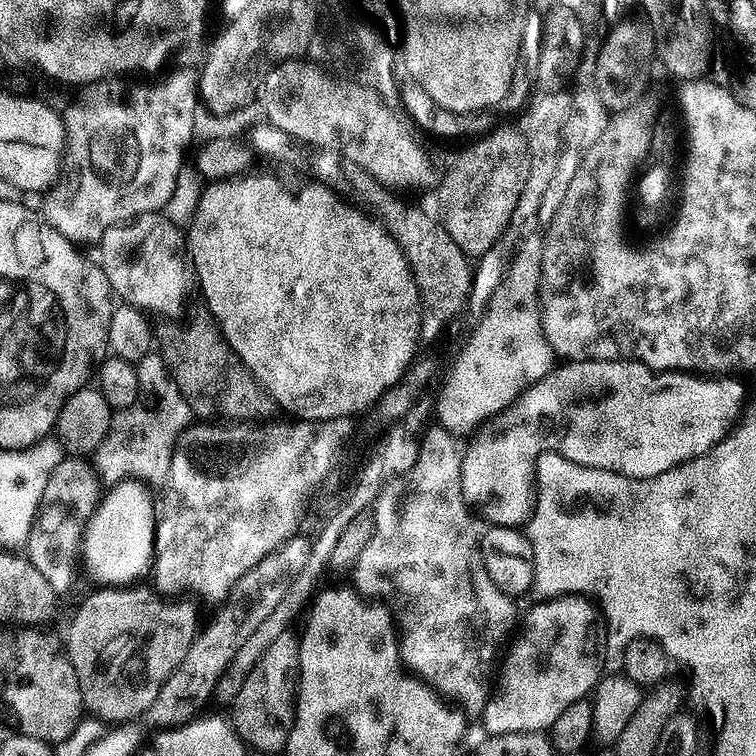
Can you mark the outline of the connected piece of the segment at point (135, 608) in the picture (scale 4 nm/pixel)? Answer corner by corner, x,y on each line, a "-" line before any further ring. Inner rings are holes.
104,586
96,590
100,592
90,593
77,606
68,624
68,633
62,636
62,644
70,666
74,668
84,707
100,722
126,722
136,717
134,715
140,710
147,711
154,698
158,698
158,690
166,678
170,678
178,662
186,658
186,650
190,650
198,635
196,620
186,605
163,608
160,605
161,597
151,587
136,587
140,586

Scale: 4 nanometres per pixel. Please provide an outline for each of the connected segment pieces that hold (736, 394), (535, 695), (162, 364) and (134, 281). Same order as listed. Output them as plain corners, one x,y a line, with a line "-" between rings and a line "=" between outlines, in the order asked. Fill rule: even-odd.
574,360
561,363
561,365
561,368
560,365
553,367
552,371
547,372
540,380
529,384
515,400
507,406
501,407
495,416
480,424
471,439
467,441
467,443
469,442
468,448
466,444
463,449
460,458
462,498
473,513
481,521
483,521
482,519
488,520
484,522
489,525
502,528
527,525
536,499
536,462
543,457
545,452
557,452
561,458
570,462
578,462
583,468
610,470
617,476
625,476
635,480
652,480
656,476
663,476
666,470
676,468
680,464
693,460
696,456
701,456
703,452
708,452
719,440
728,435
745,407
744,390
734,381
737,380
734,378
705,378
703,375
690,372
654,372
646,365
639,364
637,360
=
584,594
554,596
551,600
536,602
533,605
525,616
523,613
522,623
515,633
516,641
514,636
503,653
498,679
494,684
494,694
489,695
484,707
483,731
493,736
515,732
544,732
551,729
558,714
562,714
566,706
585,699
595,689
602,675
601,609
=
149,354
143,356
141,360
135,361
135,366
138,376
136,399
128,407
113,411
108,432
105,433
102,442
97,446
94,453
96,475
104,482
119,482
131,476
141,478
146,482
163,481
170,470
172,452
176,449
177,438
194,420
192,408
186,402
186,398
182,398
178,386
172,381
163,355
=
148,212
127,224
116,224
102,234
99,248
98,263
113,293
123,303
132,304
145,314
176,316
183,310
188,295
194,292
185,233
160,212

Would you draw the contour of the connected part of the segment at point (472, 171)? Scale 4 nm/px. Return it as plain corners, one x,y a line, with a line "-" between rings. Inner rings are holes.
516,126
496,128
493,132
488,130
473,140
476,141
453,162
452,169
445,176
443,173
439,181
440,212
438,211
438,219
443,224
446,233
450,234
467,257
479,258
495,244
501,243
500,235
507,230
508,223
513,223
515,207
520,197
523,196
523,188
526,186
531,162
528,157
527,139

